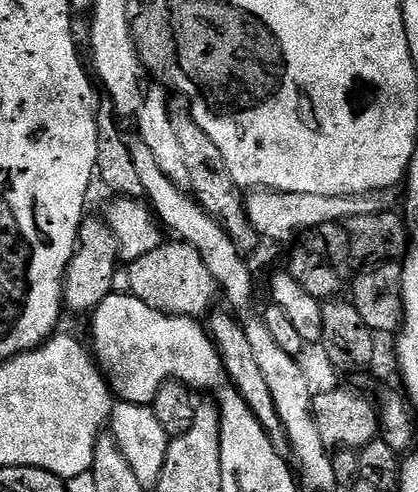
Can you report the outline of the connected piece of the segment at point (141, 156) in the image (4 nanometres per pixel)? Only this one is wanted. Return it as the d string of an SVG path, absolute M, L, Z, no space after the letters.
M140 139L130 140L129 150L131 159L135 162L135 172L139 174L139 179L143 183L145 197L156 213L158 221L170 234L176 235L191 247L195 247L195 251L199 251L203 263L207 263L207 269L217 280L223 297L229 300L228 308L237 315L247 312L253 305L253 273L245 262L248 261L246 254L237 248L225 228L202 205L197 204L182 186L167 179L167 175L163 175L163 170L159 167L155 155L147 147L147 143Z

